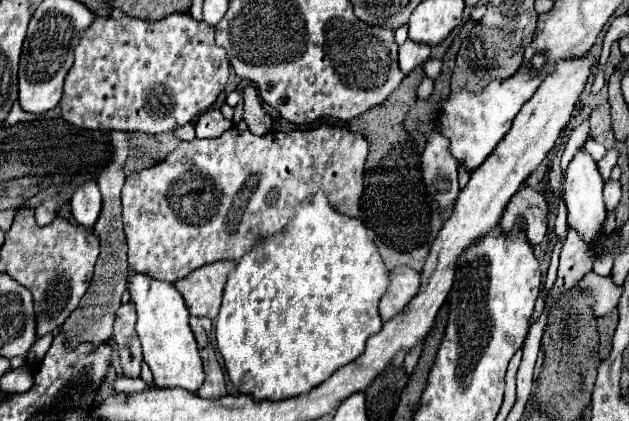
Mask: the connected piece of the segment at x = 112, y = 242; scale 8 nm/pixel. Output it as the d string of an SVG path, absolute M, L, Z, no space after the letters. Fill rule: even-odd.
M108 132L108 140L112 146L112 154L108 164L102 168L100 178L98 178L98 186L102 192L102 212L94 224L94 232L100 240L100 256L94 268L94 276L92 276L92 284L86 290L86 294L82 296L78 308L70 314L70 318L64 322L64 332L66 332L66 340L70 344L80 344L80 342L104 342L112 336L112 326L114 326L114 318L116 318L116 310L120 308L120 298L126 290L126 282L128 282L128 254L126 254L126 240L124 240L124 230L122 230L122 202L120 202L120 194L122 194L122 186L126 180L124 174L124 162L132 149L132 144L128 142L128 136L124 132Z

